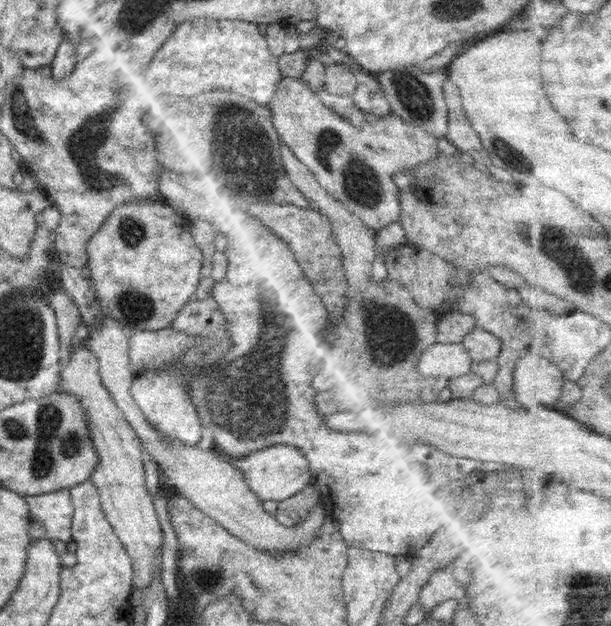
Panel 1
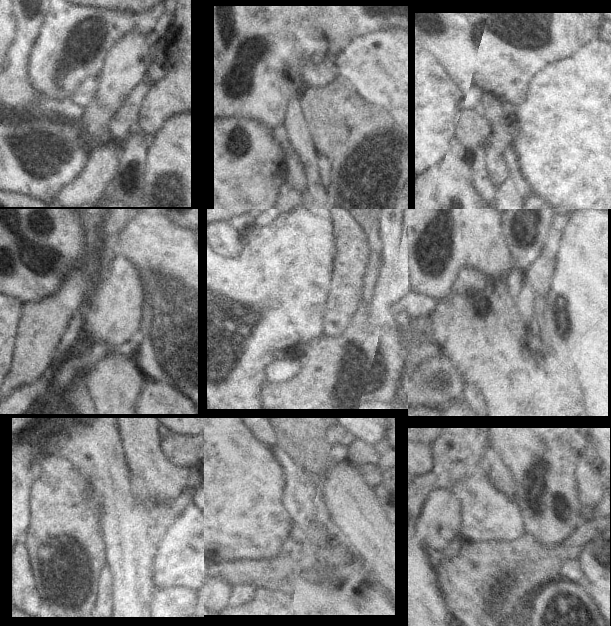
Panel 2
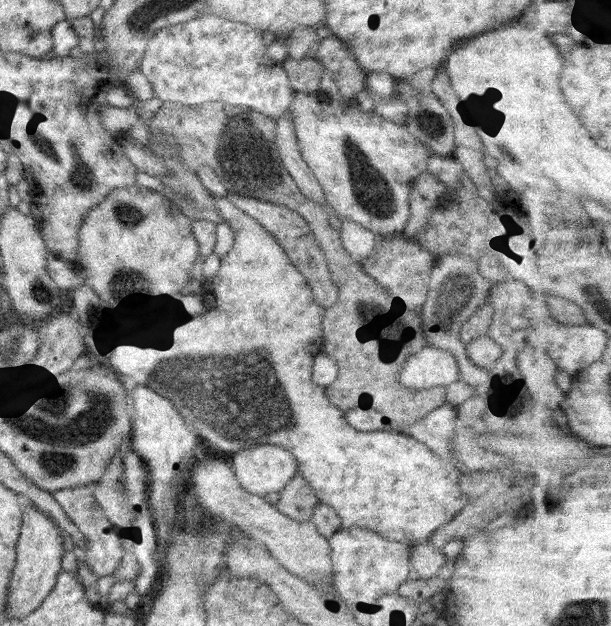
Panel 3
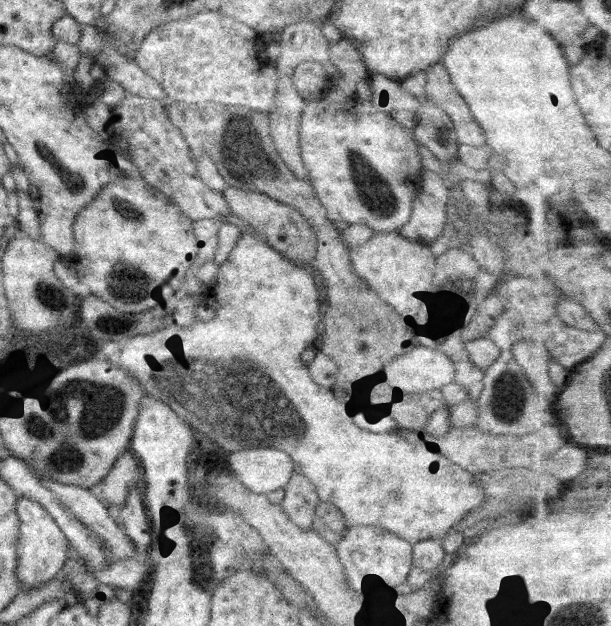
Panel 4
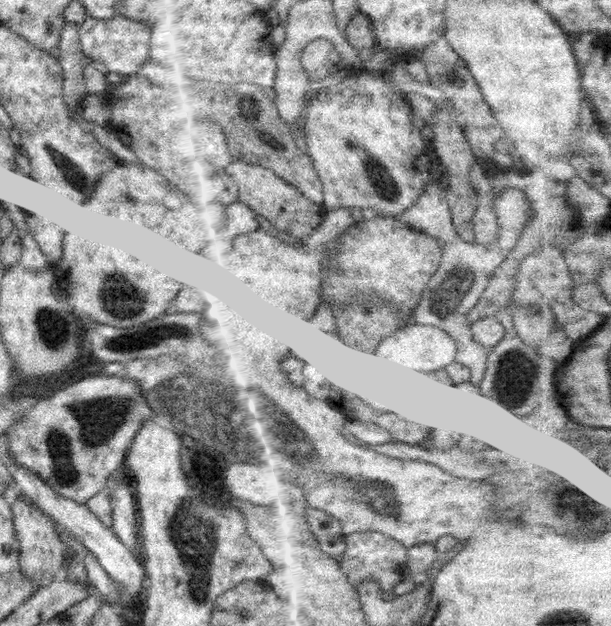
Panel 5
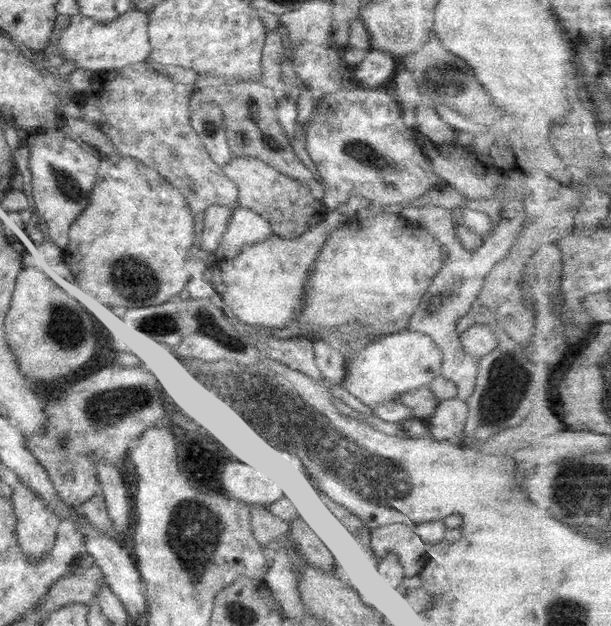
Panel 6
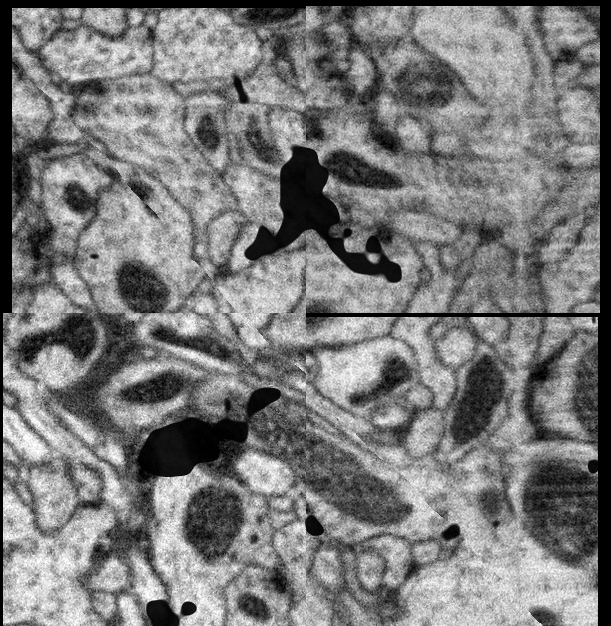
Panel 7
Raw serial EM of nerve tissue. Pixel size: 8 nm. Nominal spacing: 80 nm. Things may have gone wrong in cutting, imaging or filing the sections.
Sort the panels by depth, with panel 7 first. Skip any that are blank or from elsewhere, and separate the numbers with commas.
7, 6, 5, 4, 3, 2, 1

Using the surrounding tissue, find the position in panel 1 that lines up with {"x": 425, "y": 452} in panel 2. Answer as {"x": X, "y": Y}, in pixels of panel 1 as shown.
{"x": 483, "y": 335}

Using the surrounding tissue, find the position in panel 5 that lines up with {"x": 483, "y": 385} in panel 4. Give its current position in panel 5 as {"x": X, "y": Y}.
{"x": 490, "y": 363}

